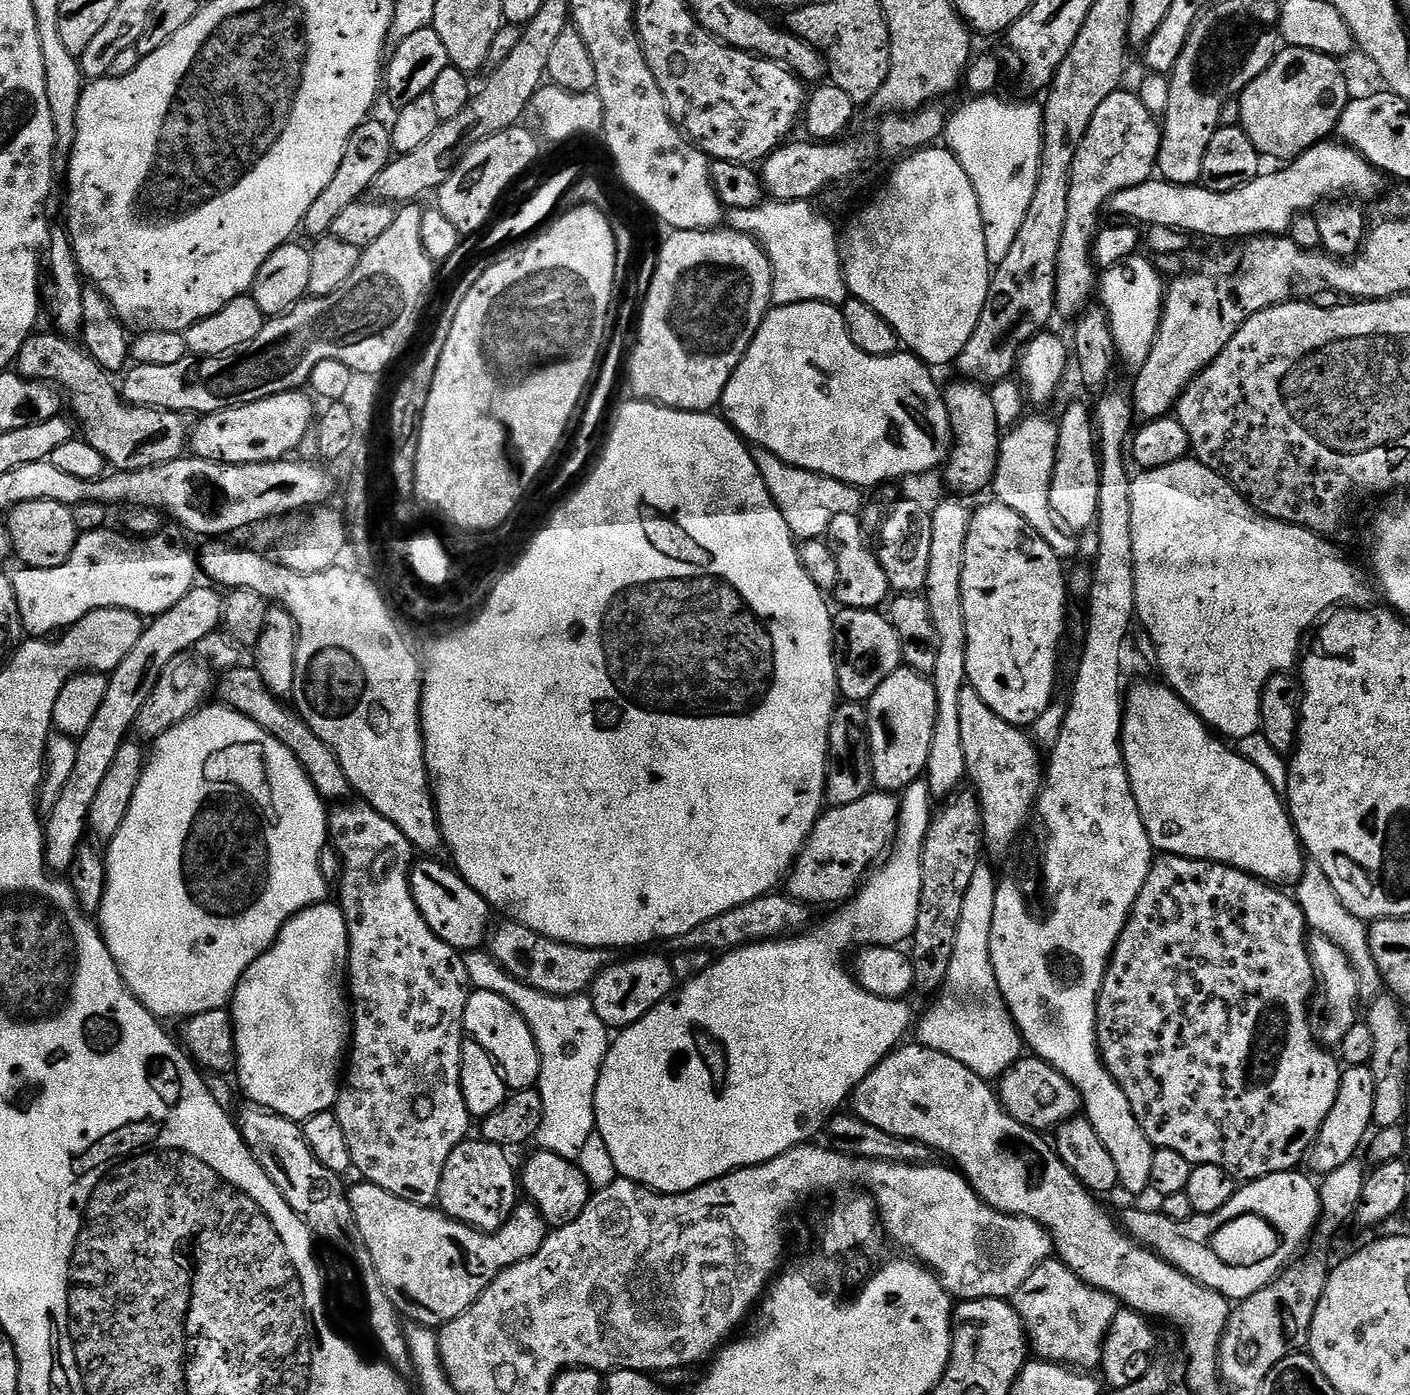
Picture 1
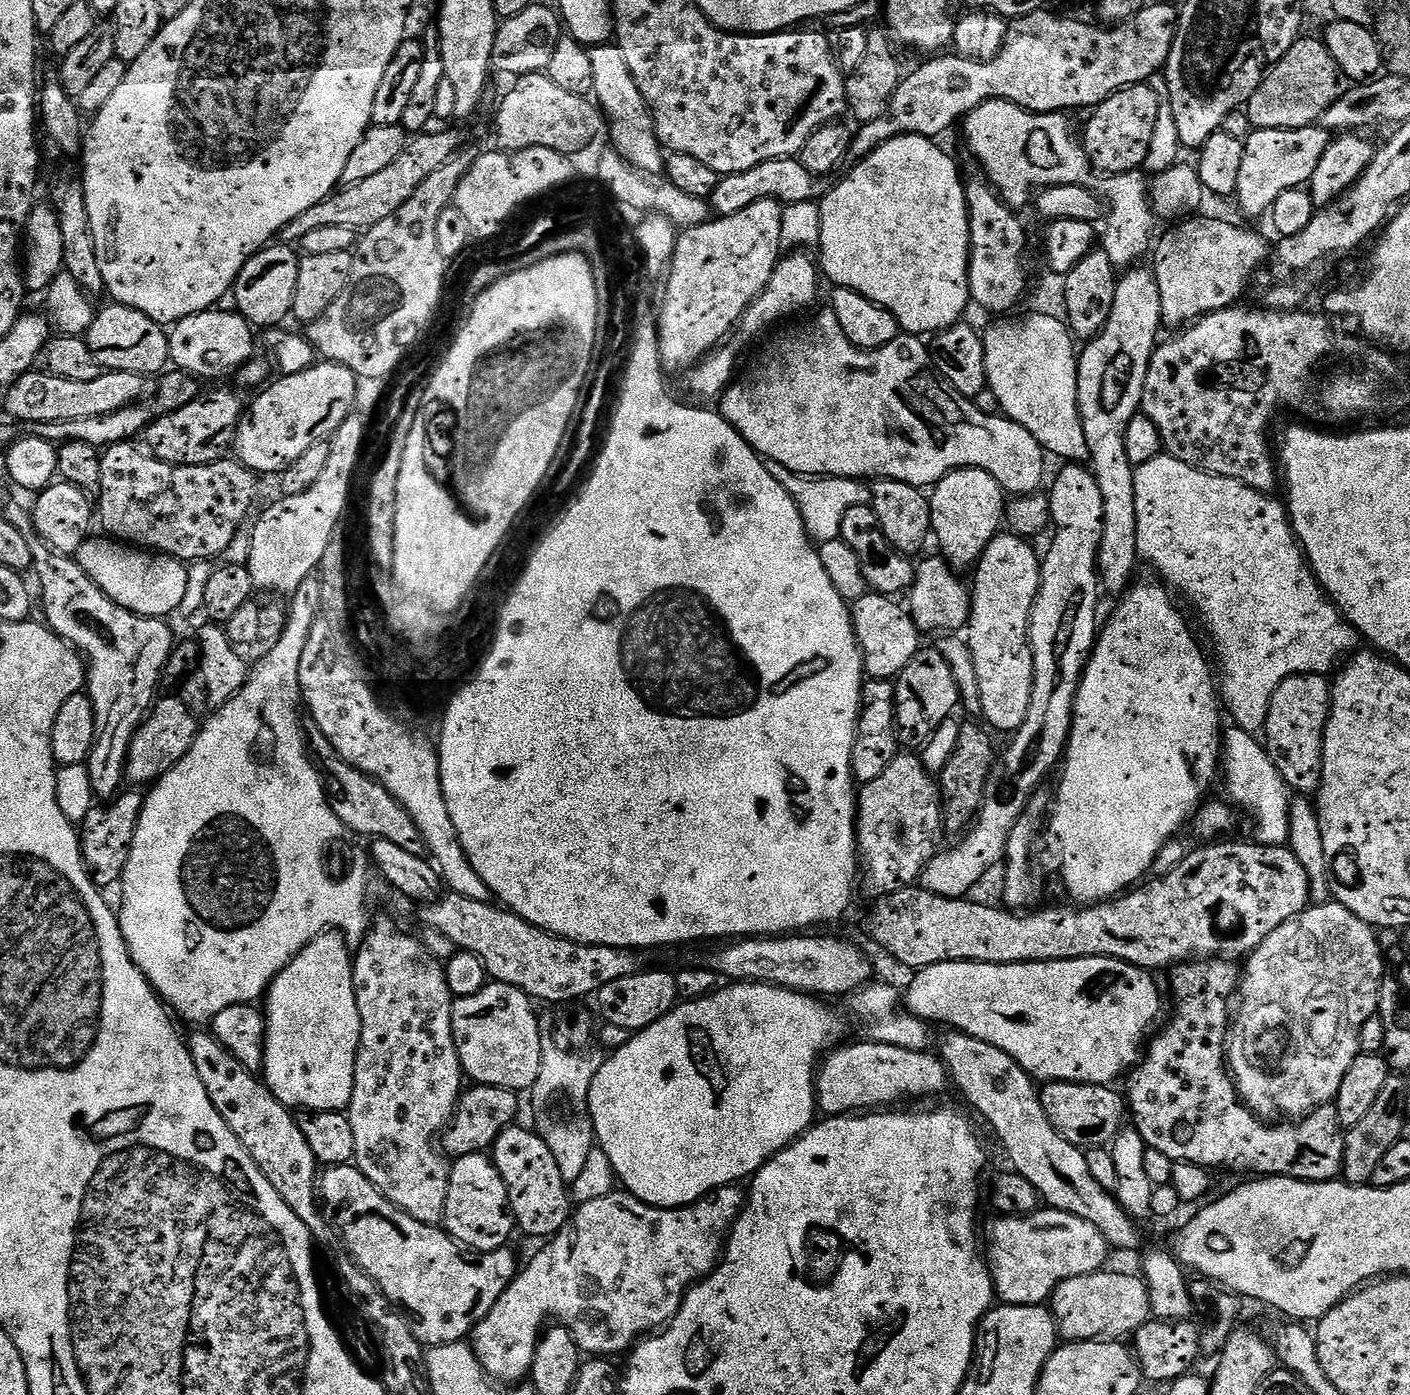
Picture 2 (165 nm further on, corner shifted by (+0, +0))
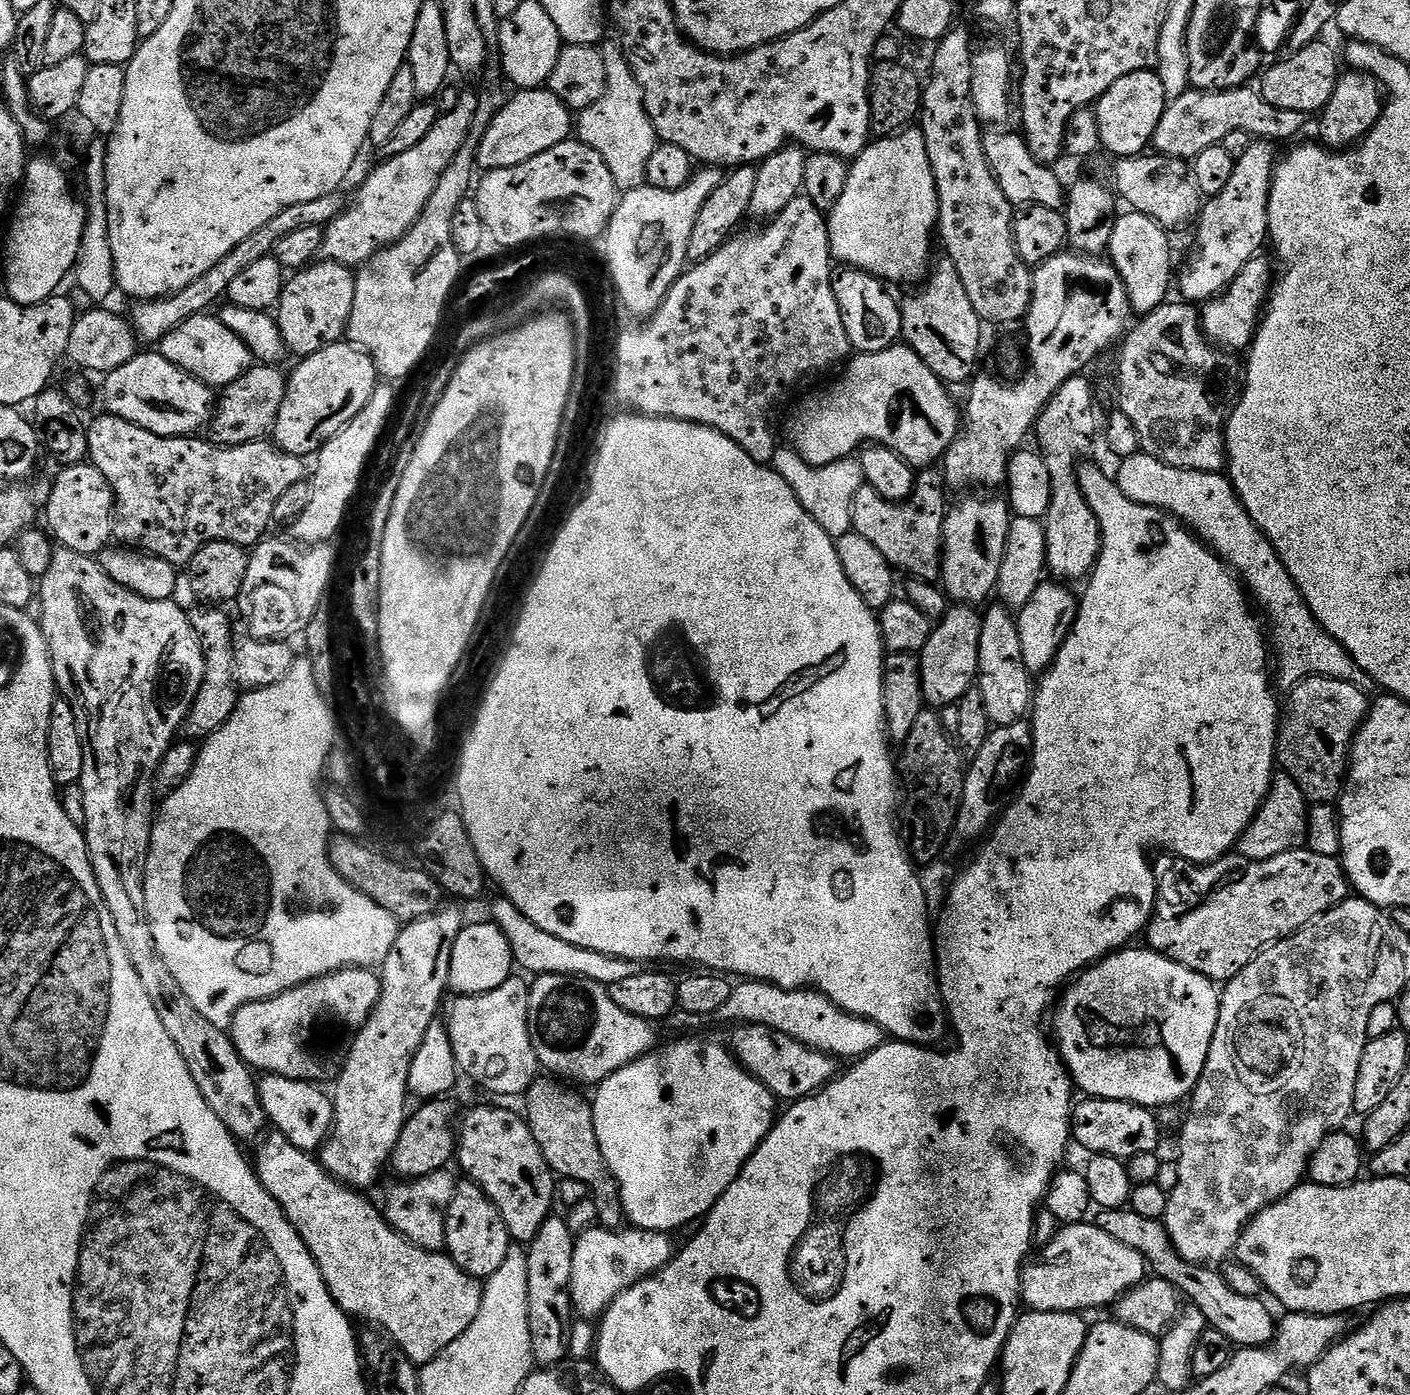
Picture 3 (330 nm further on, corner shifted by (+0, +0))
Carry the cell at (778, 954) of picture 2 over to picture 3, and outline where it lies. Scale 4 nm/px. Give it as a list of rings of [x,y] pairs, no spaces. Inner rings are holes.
[[[506,898],[499,899],[492,904],[491,923],[500,928],[510,944],[515,967],[517,969],[525,968],[526,971],[532,972],[533,977],[546,974],[582,977],[608,987],[615,982],[634,978],[635,975],[646,971],[646,966],[640,961],[614,958],[598,951],[574,946],[570,942],[562,942],[562,938],[554,938],[554,934],[546,934],[546,930],[542,930],[542,926],[534,926],[534,922],[530,922],[530,918],[526,918],[526,914],[522,914],[518,910],[518,906],[514,906],[514,902],[510,902]]]

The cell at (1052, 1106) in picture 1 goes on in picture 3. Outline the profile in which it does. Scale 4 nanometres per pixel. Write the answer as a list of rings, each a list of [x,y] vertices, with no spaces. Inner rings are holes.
[[[1084,1098],[1072,1109],[1072,1140],[1080,1143],[1088,1154],[1098,1156],[1113,1156],[1119,1160],[1128,1161],[1134,1154],[1150,1154],[1159,1149],[1160,1124],[1156,1121],[1157,1113],[1150,1108],[1143,1108],[1131,1102],[1121,1100],[1097,1100]]]

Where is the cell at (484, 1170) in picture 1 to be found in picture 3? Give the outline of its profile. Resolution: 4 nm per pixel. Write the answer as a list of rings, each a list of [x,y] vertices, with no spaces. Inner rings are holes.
[[[471,1182],[457,1183],[456,1193],[448,1207],[446,1218],[446,1242],[444,1248],[447,1256],[466,1274],[477,1278],[487,1278],[506,1262],[514,1241],[508,1235],[508,1227],[502,1214],[490,1202],[490,1198],[477,1184]]]

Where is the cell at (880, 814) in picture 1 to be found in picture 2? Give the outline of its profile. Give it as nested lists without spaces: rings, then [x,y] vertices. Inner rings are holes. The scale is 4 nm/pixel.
[[[898,754],[898,755],[896,755],[896,757],[894,758],[894,762],[890,762],[890,766],[886,766],[886,770],[884,773],[882,773],[881,776],[879,776],[878,778],[874,778],[874,782],[870,782],[869,784],[863,785],[863,787],[861,787],[858,792],[858,799],[856,802],[856,846],[858,849],[858,864],[859,864],[859,867],[862,869],[862,880],[863,880],[863,876],[864,876],[865,890],[868,891],[870,895],[872,895],[872,898],[879,898],[882,896],[889,896],[890,894],[894,894],[895,892],[897,892],[898,890],[902,890],[903,888],[913,887],[913,885],[915,885],[917,883],[917,881],[919,881],[916,879],[918,879],[918,878],[921,879],[921,877],[924,876],[925,866],[927,866],[927,864],[930,863],[933,856],[937,855],[938,847],[936,848],[936,843],[939,842],[940,836],[942,837],[943,832],[944,832],[944,815],[942,814],[942,810],[940,809],[940,789],[938,787],[937,781],[934,779],[933,773],[925,770],[924,761],[923,761],[923,759],[921,759],[921,757],[919,755],[916,755],[916,754]]]

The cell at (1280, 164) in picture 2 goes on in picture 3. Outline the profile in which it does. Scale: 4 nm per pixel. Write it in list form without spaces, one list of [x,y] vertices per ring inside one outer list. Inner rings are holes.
[[[1253,142],[1236,160],[1234,174],[1222,194],[1211,197],[1200,209],[1196,230],[1196,249],[1188,260],[1188,268],[1179,269],[1178,288],[1185,301],[1215,300],[1238,278],[1242,266],[1261,255],[1268,240],[1268,199],[1272,177],[1278,168],[1278,155],[1271,143]]]

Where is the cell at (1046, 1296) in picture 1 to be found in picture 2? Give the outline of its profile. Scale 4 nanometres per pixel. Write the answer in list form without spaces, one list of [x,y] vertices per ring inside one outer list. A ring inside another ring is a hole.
[[[1101,1270],[1084,1274],[1082,1278],[1070,1278],[1052,1291],[1050,1311],[1056,1320],[1059,1339],[1114,1340],[1131,1337],[1152,1316],[1150,1294],[1139,1275],[1127,1276],[1124,1272]]]

